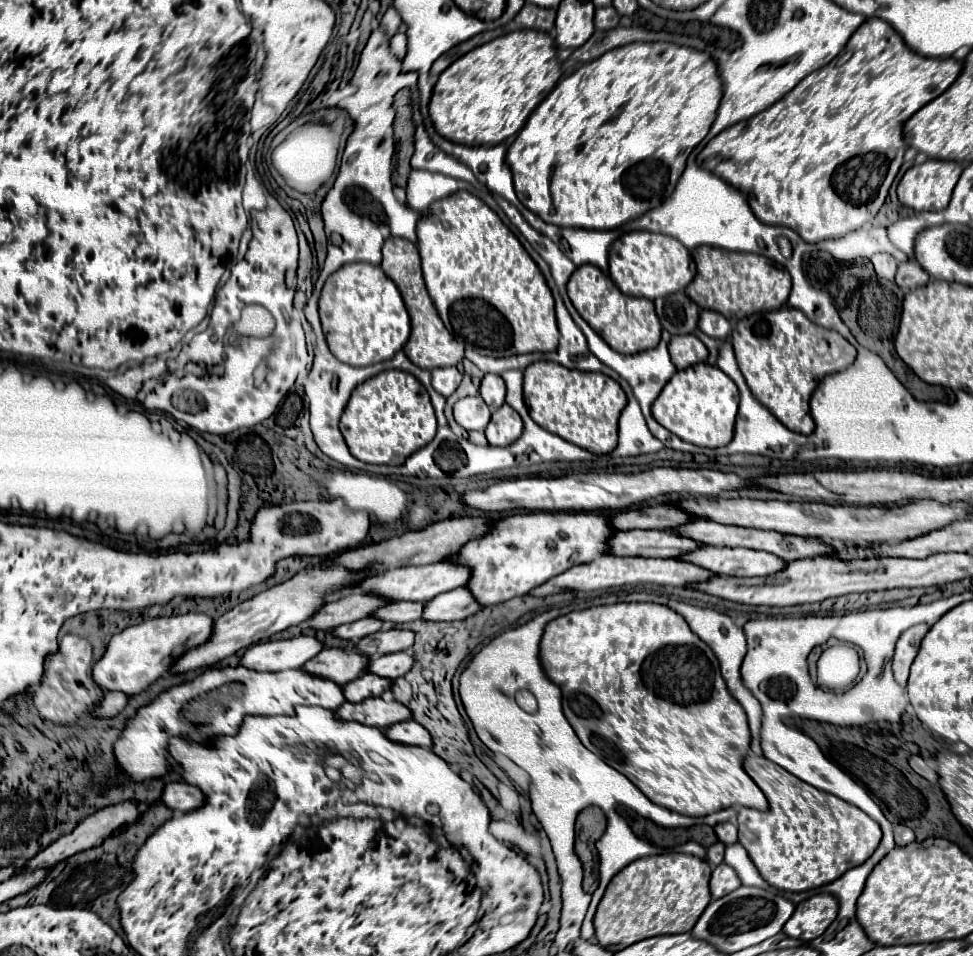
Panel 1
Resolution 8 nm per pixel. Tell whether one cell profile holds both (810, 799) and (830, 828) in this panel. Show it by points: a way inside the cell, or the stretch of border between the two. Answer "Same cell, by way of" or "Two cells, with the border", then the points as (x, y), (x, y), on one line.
Same cell, by way of (823, 813)

